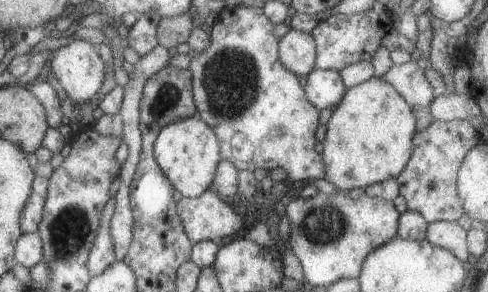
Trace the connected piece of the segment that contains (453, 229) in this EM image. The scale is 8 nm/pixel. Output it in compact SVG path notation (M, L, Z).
M457 221L428 223L426 237L431 244L450 250L462 263L468 260L467 232Z

